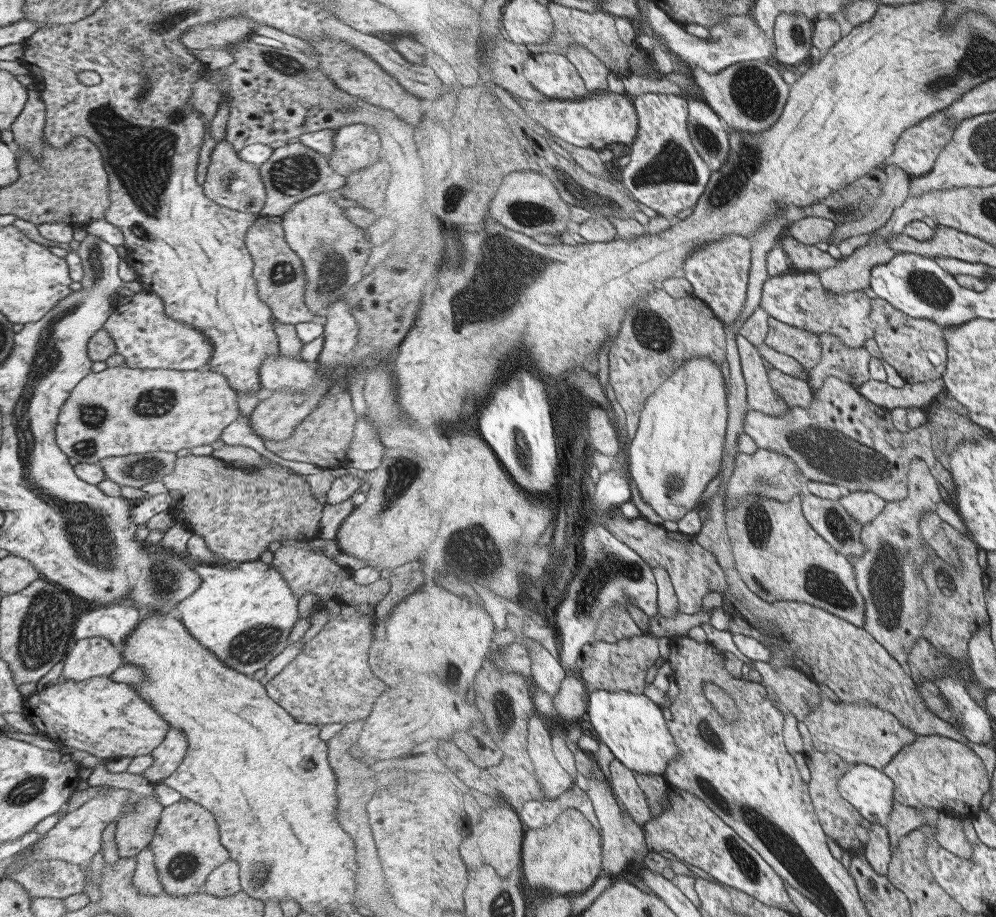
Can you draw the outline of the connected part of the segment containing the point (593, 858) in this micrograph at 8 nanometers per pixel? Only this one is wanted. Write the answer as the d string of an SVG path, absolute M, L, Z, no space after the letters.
M568 808L555 823L544 828L527 828L523 874L534 891L569 896L589 890L602 874L602 833L586 813Z

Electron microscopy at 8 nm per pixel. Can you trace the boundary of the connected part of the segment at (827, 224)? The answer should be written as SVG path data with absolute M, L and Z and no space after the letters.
M804 217L792 223L789 227L791 237L807 245L815 245L817 242L827 242L837 225L829 218Z

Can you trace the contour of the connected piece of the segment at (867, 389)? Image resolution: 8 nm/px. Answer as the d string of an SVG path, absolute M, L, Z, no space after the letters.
M872 378L859 387L859 392L865 395L865 398L882 407L899 408L933 404L935 398L945 388L945 381L941 378L917 382L916 384L905 383L900 388L891 386L889 382L881 382Z

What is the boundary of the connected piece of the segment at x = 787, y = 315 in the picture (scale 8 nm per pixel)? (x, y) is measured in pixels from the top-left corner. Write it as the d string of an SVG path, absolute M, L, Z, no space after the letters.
M801 271L796 274L772 276L765 281L761 307L772 318L810 330L820 336L838 336L850 347L863 347L869 338L876 335L871 298L861 290L845 294L831 292L824 287L817 272Z

